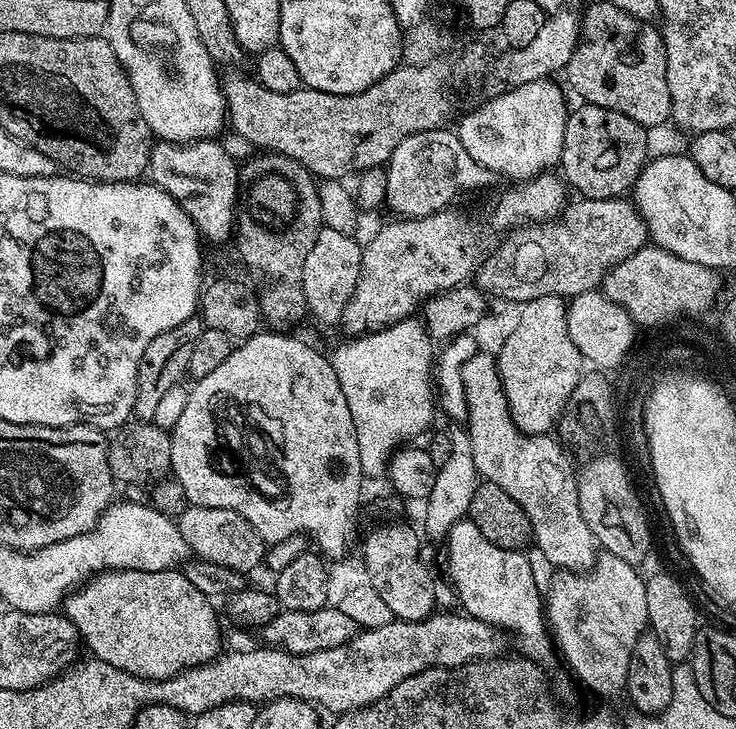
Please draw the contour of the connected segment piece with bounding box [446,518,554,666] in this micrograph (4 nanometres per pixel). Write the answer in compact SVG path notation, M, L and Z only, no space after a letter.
M470 518L459 520L453 524L446 533L448 540L448 564L452 567L452 576L456 579L456 584L461 588L460 600L464 603L463 611L469 616L478 618L490 626L499 628L505 633L516 635L516 644L520 647L519 655L529 660L536 661L537 664L547 665L547 660L554 656L554 640L550 635L549 625L546 623L546 604L542 599L542 588L536 585L536 576L532 573L532 564L523 555L523 551L514 548L503 548L494 546L474 526Z

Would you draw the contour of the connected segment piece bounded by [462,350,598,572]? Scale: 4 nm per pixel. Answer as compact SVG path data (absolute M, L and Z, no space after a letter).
M480 350L469 358L462 366L462 386L468 403L466 434L470 438L470 450L474 456L477 473L487 483L502 486L502 490L506 490L506 494L510 494L510 498L514 498L514 502L522 506L526 518L532 523L531 539L534 544L536 540L537 550L553 564L553 569L569 572L589 571L598 559L598 545L578 506L577 473L574 468L572 472L572 464L568 461L569 453L555 439L552 441L551 435L529 436L527 432L517 428L508 409L506 394L502 390L500 369L495 355L487 356L484 350Z

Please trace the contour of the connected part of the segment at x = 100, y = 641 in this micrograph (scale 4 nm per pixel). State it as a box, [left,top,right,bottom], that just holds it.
[62,570,221,680]

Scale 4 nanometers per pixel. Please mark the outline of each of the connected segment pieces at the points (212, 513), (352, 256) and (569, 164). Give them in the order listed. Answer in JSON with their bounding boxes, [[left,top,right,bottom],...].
[[178,504,264,574],[304,227,362,324],[558,102,650,200]]

